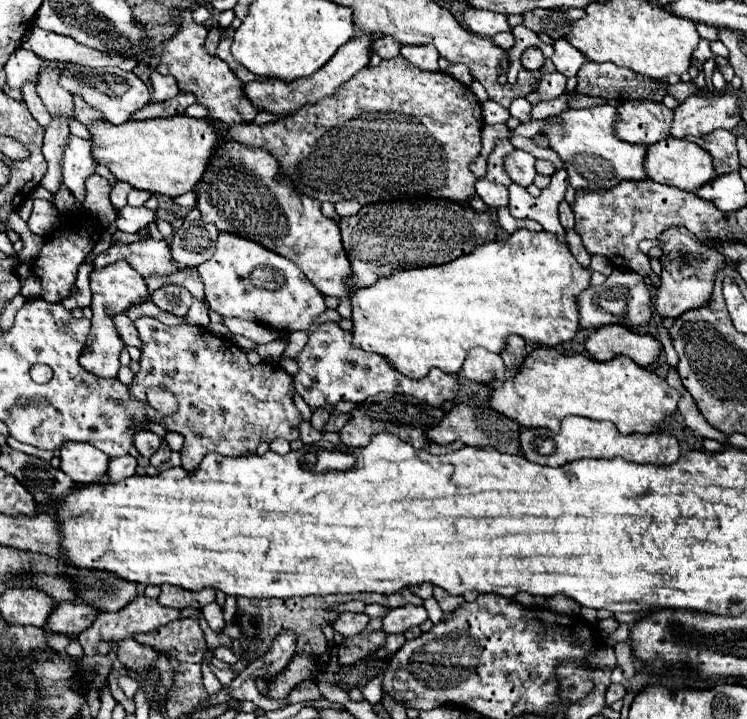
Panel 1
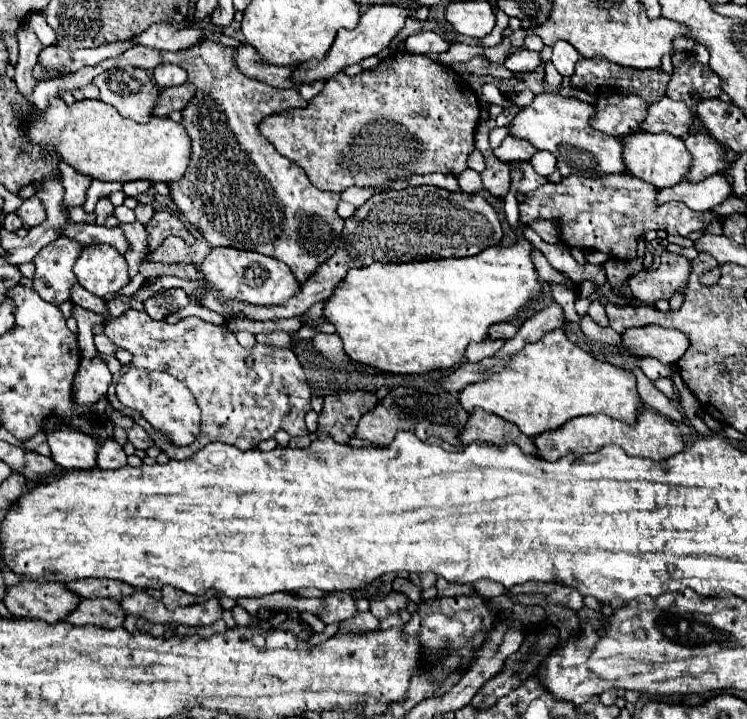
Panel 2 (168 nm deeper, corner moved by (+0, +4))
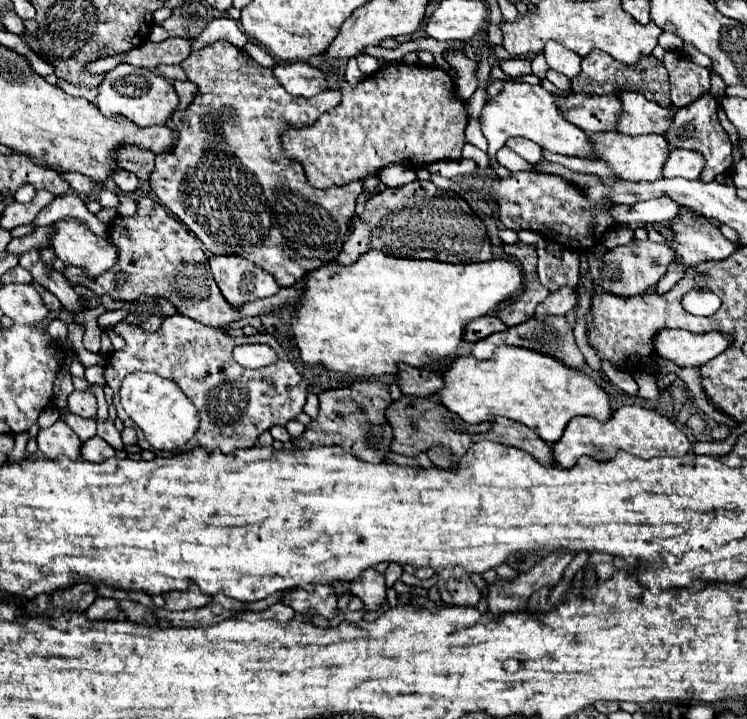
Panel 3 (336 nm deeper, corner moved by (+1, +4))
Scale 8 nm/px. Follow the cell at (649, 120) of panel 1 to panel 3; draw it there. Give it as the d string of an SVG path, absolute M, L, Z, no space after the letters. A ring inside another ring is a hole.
M571 94L567 98L557 96L557 100L565 118L585 134L615 130L615 118L619 118L619 112L623 110L623 104L615 94Z

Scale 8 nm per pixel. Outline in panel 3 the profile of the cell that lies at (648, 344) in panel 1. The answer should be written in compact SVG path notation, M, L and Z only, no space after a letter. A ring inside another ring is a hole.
M659 330L653 336L653 350L659 358L671 360L679 366L703 366L719 356L729 344L727 336L719 332L691 334L687 330Z

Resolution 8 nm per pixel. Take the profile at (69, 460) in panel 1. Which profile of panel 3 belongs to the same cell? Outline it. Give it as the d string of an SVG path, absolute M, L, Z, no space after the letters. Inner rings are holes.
M55 422L49 428L41 428L39 436L37 436L37 444L39 444L41 454L51 460L55 460L59 456L67 456L71 460L81 458L83 442L65 422Z

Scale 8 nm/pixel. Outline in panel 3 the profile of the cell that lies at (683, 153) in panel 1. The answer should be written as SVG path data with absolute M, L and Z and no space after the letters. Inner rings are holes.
M599 132L591 136L591 142L595 146L595 152L601 160L609 162L615 174L623 180L631 182L651 182L663 178L663 164L667 160L667 152L671 152L671 146L667 144L667 138L661 134L647 134L647 136L625 136L621 132Z

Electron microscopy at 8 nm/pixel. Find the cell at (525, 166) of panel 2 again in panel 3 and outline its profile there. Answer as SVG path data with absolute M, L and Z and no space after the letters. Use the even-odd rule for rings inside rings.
M507 80L503 92L485 104L485 108L481 112L481 128L489 142L487 154L491 158L495 158L499 148L503 148L505 142L515 136L533 140L543 150L557 152L561 156L575 156L575 158L583 158L583 160L599 158L593 150L591 138L583 130L579 130L575 124L565 120L559 104L557 104L557 98L551 92L547 92L543 86L531 86L525 82Z

